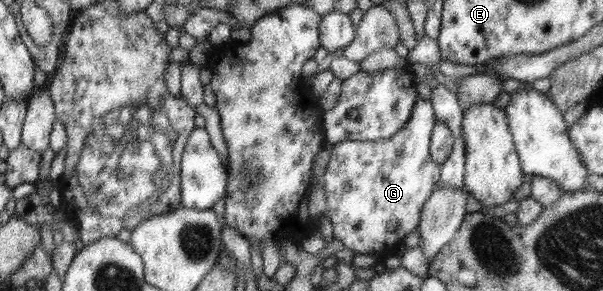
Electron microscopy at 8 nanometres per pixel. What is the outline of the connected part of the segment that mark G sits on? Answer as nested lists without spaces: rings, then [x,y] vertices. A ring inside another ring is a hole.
[[[420,95],[409,122],[389,139],[376,142],[344,141],[330,148],[326,171],[321,177],[327,202],[324,214],[332,220],[333,236],[343,243],[346,254],[355,250],[358,254],[376,255],[383,261],[396,256],[404,237],[417,230],[424,204],[430,199],[442,174],[442,166],[431,156],[431,135],[436,122],[438,118],[431,99]]]

